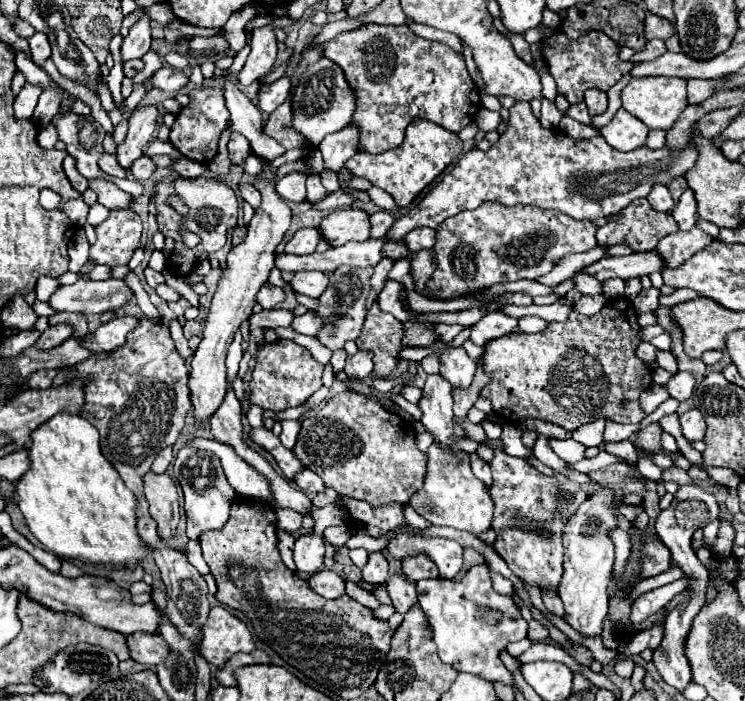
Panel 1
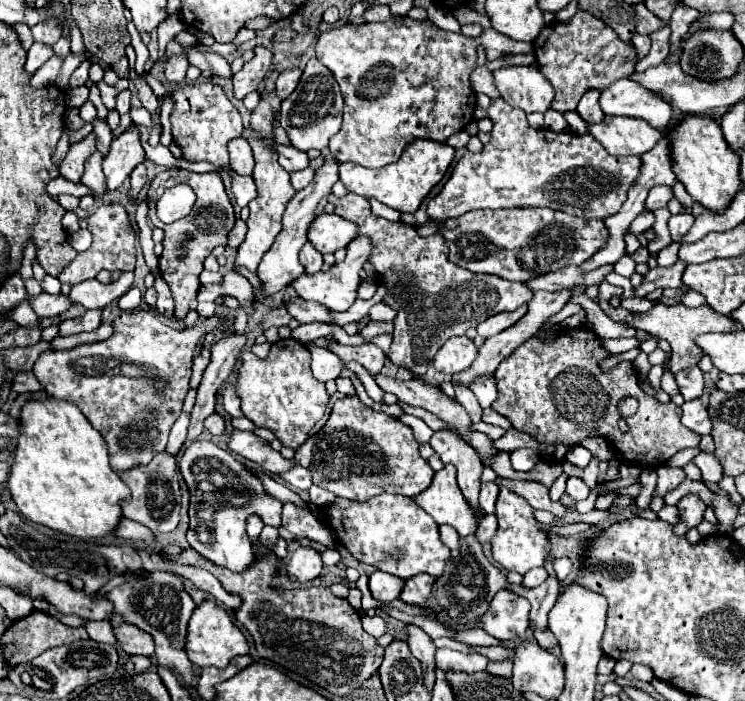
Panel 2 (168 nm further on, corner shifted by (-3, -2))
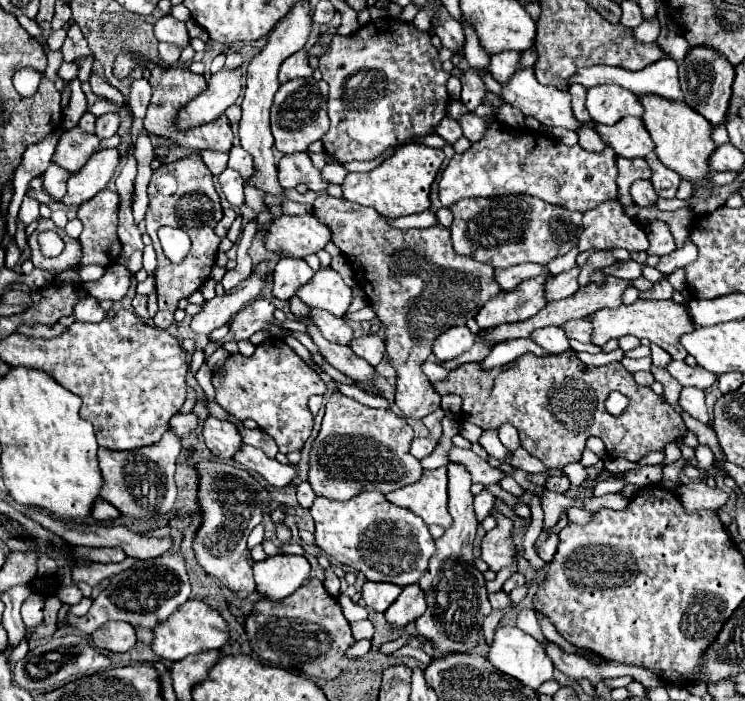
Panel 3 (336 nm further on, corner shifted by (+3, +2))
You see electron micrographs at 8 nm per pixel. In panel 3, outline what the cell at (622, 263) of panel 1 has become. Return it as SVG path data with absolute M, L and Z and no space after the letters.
M518 264L518 266L508 266L504 270L494 270L494 280L498 282L498 286L502 290L514 290L514 286L518 286L520 282L524 282L526 278L538 276L542 272L548 272L546 266L530 266L530 264Z

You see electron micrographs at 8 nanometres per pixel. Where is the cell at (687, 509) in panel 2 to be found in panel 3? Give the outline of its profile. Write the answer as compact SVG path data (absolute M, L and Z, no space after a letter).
M704 480L686 482L676 490L676 494L686 510L720 510L728 500L728 494L724 490L710 488Z

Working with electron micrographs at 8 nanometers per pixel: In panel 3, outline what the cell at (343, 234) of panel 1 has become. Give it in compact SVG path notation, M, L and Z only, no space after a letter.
M314 214L278 216L264 236L268 252L290 258L304 258L320 252L330 242L330 230L314 220Z

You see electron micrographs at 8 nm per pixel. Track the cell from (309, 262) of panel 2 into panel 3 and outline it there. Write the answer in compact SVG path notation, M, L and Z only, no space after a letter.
M280 258L272 274L272 294L278 300L290 300L296 290L308 284L314 270L300 258Z

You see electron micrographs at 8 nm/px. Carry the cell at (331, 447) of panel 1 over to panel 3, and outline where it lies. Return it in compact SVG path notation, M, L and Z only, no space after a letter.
M332 392L326 406L322 428L310 452L308 474L308 482L318 496L348 500L364 490L388 494L418 482L422 466L410 454L414 432L400 416L384 408L368 408L340 392Z

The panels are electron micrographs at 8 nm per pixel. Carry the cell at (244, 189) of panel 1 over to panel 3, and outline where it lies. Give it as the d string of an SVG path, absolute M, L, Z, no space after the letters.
M226 168L220 176L218 176L218 182L220 182L220 186L222 186L222 192L224 192L224 196L226 196L226 200L234 206L234 208L238 208L238 206L242 206L244 204L244 180L242 180L242 176L236 172L236 170L230 170L230 168Z

